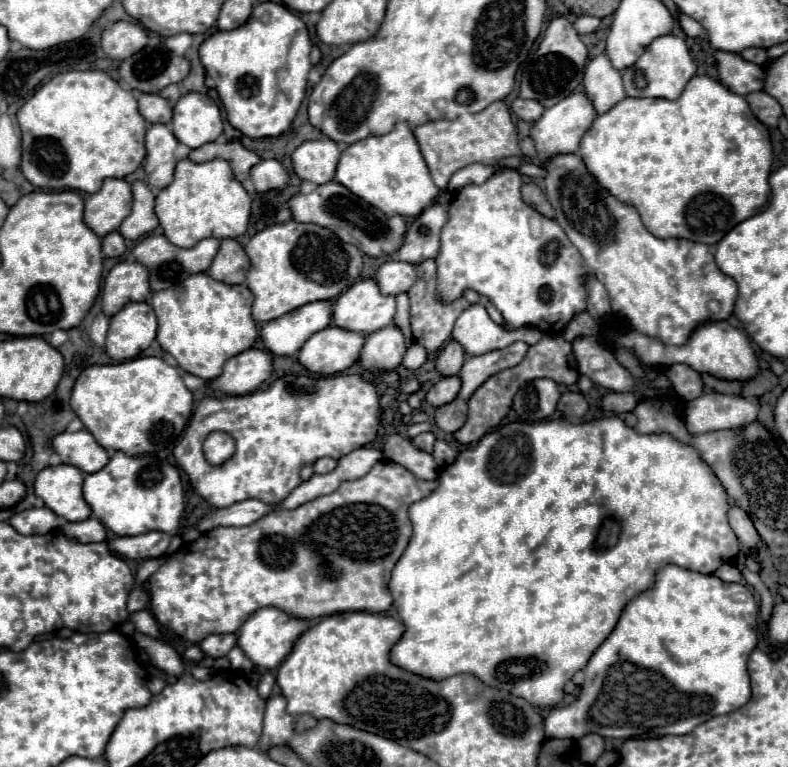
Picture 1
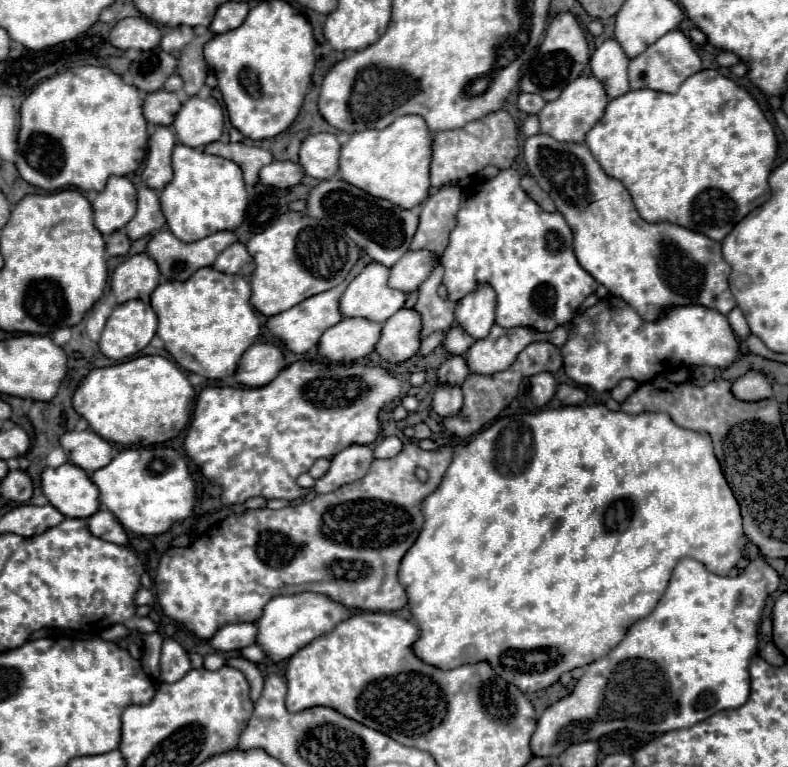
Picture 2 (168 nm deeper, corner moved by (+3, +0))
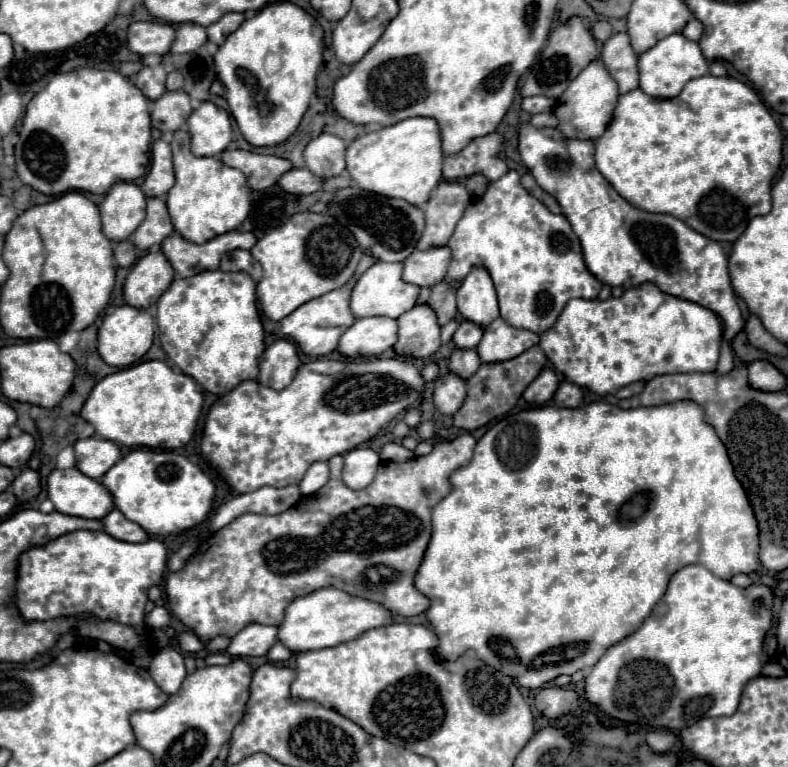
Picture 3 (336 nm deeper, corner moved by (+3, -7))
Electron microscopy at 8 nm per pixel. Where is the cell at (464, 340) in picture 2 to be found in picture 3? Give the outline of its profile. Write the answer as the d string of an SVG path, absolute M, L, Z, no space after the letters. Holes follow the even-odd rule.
M462 321L458 331L454 333L454 343L460 349L472 349L478 345L478 341L482 339L484 329L472 321Z

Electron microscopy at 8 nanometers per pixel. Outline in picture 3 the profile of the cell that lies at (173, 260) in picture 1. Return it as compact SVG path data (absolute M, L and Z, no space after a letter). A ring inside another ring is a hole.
M228 231L202 245L186 241L182 235L174 233L162 243L162 253L172 263L176 275L192 277L208 269L218 269L224 253L234 249L252 249L254 243L256 237L248 231Z

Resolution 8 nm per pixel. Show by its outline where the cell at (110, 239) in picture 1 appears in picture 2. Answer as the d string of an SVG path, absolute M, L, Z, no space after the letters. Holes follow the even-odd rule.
M116 230L106 236L106 252L110 256L124 256L130 248L130 238L126 238L124 230Z

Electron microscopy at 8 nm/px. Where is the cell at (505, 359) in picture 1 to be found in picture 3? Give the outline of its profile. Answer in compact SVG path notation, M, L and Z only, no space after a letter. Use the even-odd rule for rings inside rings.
M498 317L484 329L484 337L478 343L476 351L482 363L498 363L518 357L520 353L536 345L538 339L540 337L534 331L516 329L508 325L502 317Z

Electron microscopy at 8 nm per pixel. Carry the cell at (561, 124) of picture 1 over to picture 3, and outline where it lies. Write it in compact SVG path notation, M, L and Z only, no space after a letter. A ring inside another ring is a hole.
M592 61L582 73L568 85L566 93L558 99L558 105L554 113L560 119L558 129L564 133L564 137L578 137L578 139L598 139L606 125L612 119L612 111L618 103L618 83L608 73L602 61Z

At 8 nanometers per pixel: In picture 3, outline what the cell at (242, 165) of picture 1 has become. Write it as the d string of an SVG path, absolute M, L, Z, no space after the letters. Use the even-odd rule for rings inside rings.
M242 149L224 151L220 159L230 167L240 169L254 191L272 187L286 171L292 169L292 163L288 159L276 157L276 155L260 155L260 153L242 151Z

